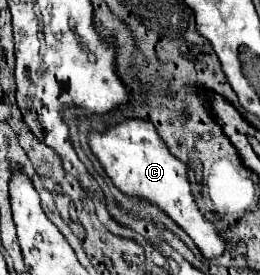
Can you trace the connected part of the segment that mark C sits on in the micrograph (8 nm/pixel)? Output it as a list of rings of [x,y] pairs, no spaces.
[[[129,119],[115,127],[109,127],[105,133],[91,133],[89,145],[95,157],[101,161],[105,173],[113,179],[113,183],[127,195],[145,197],[157,203],[185,233],[195,241],[195,245],[203,251],[207,259],[219,257],[225,251],[225,241],[215,229],[215,225],[201,217],[187,179],[187,169],[181,161],[177,161],[165,143],[161,143],[155,127],[149,121]]]

